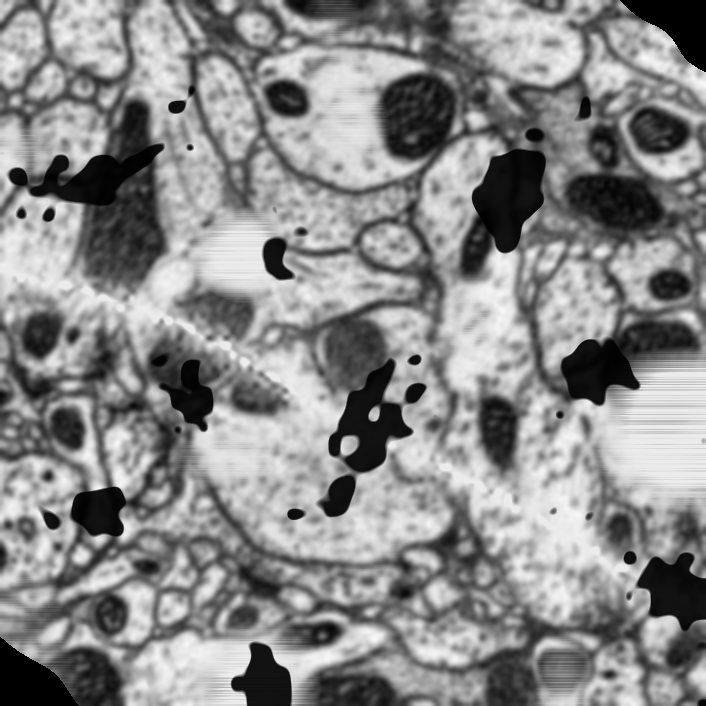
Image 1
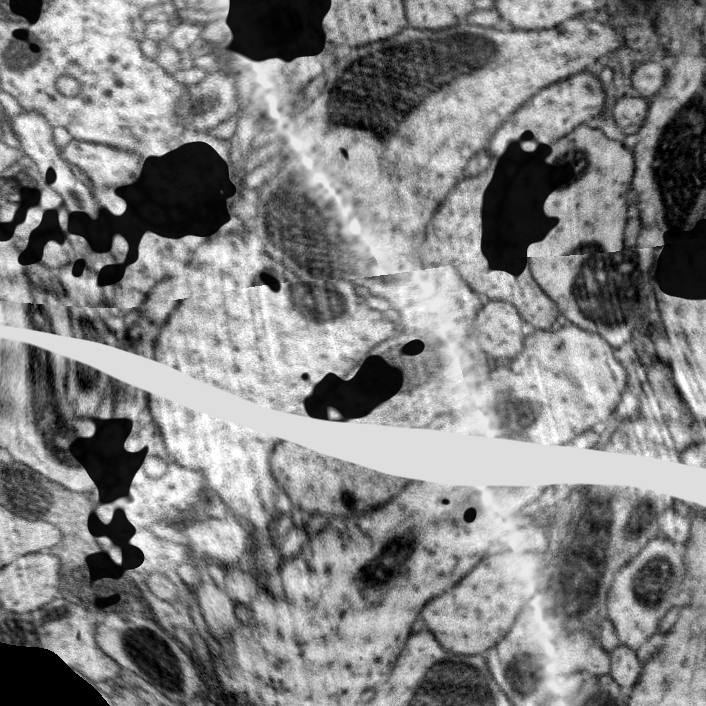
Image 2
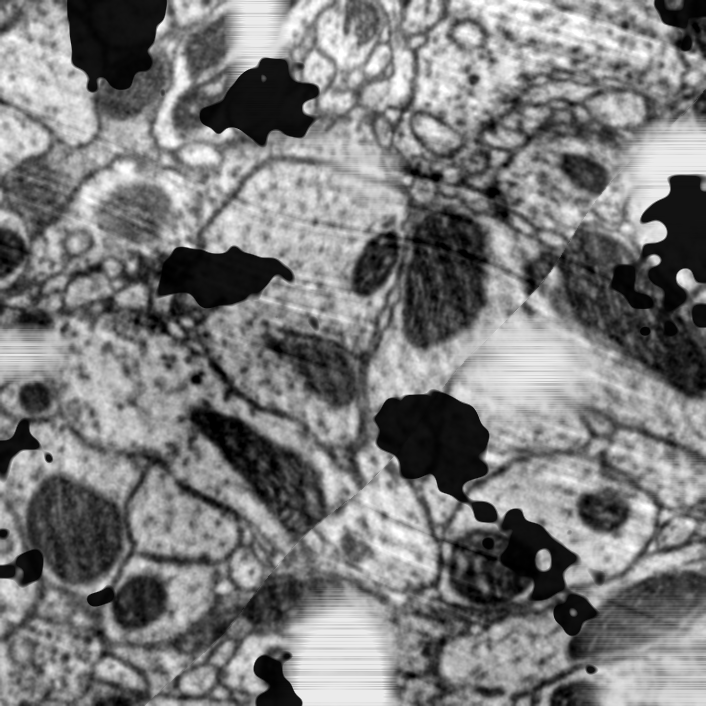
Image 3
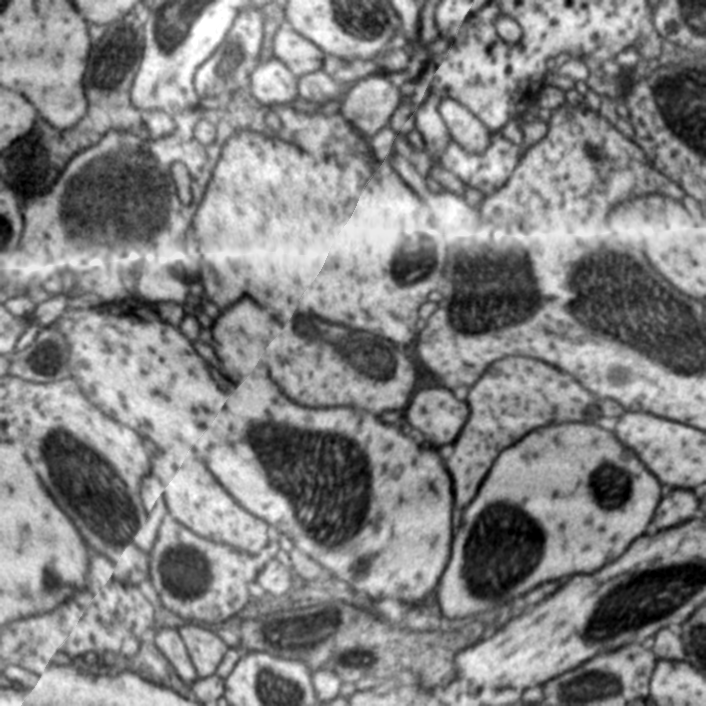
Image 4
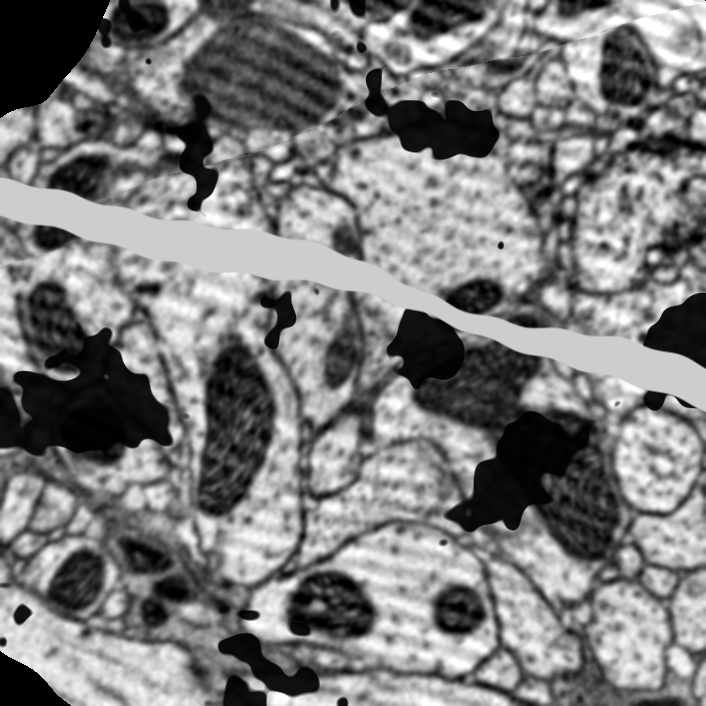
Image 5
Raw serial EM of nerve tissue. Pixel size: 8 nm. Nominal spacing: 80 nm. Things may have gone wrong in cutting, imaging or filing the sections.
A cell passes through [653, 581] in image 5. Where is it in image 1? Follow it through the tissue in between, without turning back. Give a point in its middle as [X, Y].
[51, 82]

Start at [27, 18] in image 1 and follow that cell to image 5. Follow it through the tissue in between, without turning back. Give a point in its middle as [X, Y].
[701, 604]

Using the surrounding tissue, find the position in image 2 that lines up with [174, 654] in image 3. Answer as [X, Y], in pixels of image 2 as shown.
[570, 637]

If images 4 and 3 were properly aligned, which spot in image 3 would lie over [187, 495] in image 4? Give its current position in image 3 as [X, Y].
[151, 516]

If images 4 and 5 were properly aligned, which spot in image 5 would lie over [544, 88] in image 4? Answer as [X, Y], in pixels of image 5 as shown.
[703, 248]

